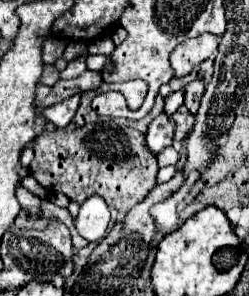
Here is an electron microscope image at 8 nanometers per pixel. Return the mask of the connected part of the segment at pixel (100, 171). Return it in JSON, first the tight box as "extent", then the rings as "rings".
{"extent":[30,80,164,220],"rings":[[[133,80],[125,83],[114,84],[102,84],[100,88],[96,90],[88,90],[82,94],[82,102],[80,102],[80,108],[74,116],[74,120],[66,126],[66,128],[60,128],[56,130],[54,134],[48,134],[48,132],[42,132],[36,136],[34,140],[34,162],[30,164],[30,174],[38,180],[38,184],[42,188],[46,188],[50,194],[56,194],[56,192],[62,192],[70,198],[70,202],[76,202],[76,204],[82,204],[86,198],[90,198],[92,194],[98,194],[106,200],[106,204],[110,208],[114,208],[118,212],[118,220],[122,220],[126,216],[126,212],[136,206],[138,202],[142,202],[146,198],[146,194],[156,186],[156,174],[158,174],[158,160],[156,160],[156,154],[152,154],[148,148],[146,148],[146,128],[150,124],[152,118],[156,118],[158,114],[164,112],[164,98],[162,96],[156,96],[156,104],[152,108],[152,112],[148,114],[148,118],[142,118],[142,120],[128,120],[128,118],[104,118],[100,114],[96,114],[90,106],[92,98],[100,92],[106,92],[106,90],[114,90],[121,92],[127,101],[128,106],[132,110],[138,109],[147,94],[148,85],[143,80]]]}

